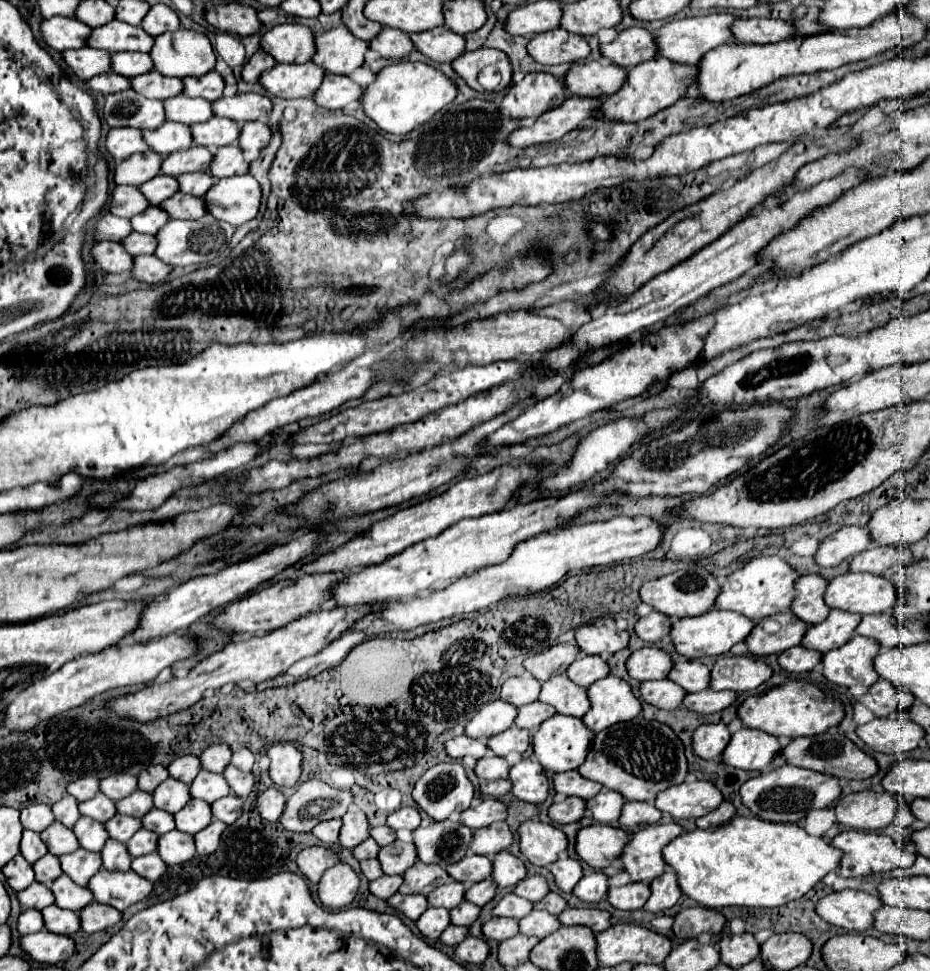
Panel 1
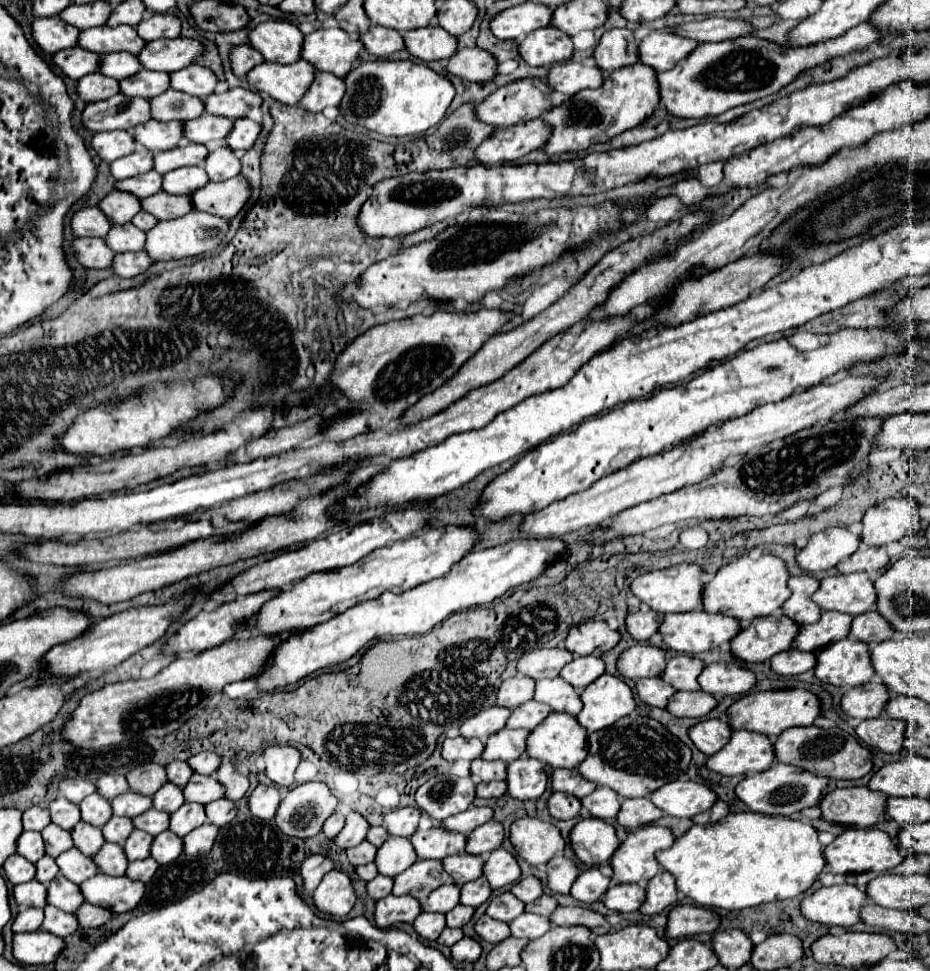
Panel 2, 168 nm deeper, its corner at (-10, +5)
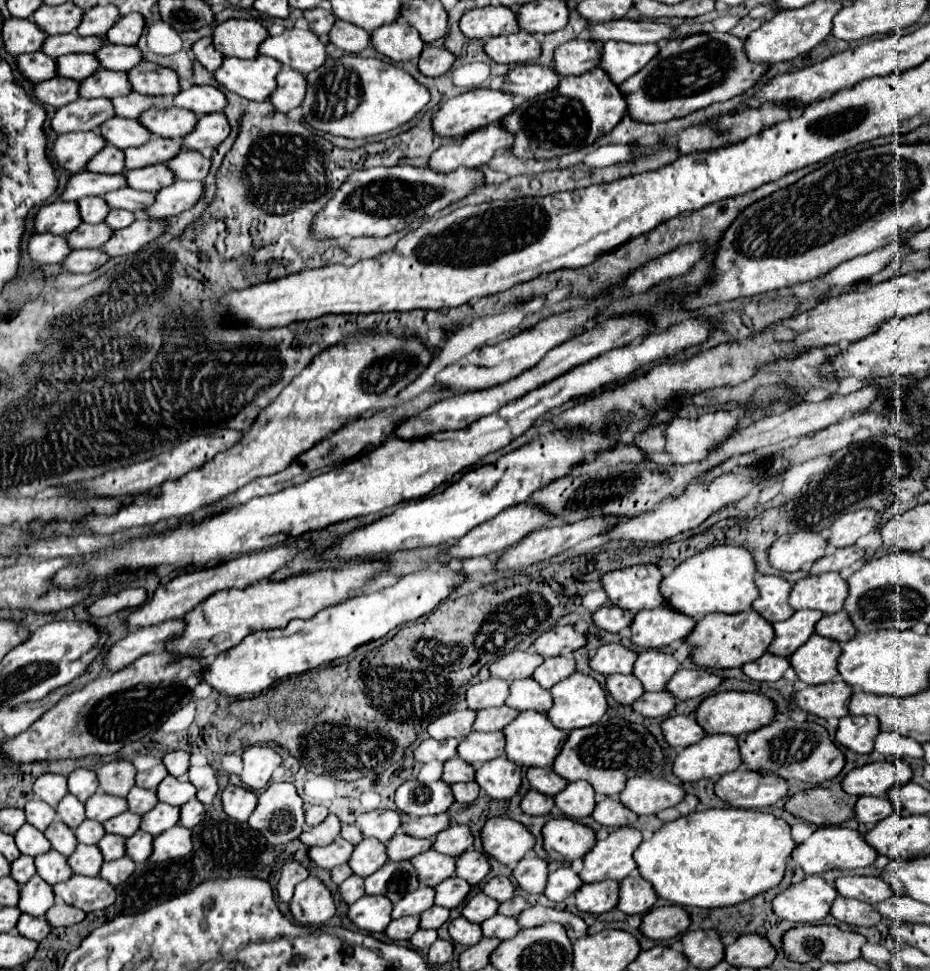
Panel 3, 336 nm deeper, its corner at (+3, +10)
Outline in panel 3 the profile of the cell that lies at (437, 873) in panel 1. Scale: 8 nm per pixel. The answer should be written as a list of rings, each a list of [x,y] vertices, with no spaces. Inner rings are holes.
[[[388,861],[376,873],[366,877],[366,895],[384,895],[398,903],[404,895],[416,891],[420,885],[418,873],[410,861]]]

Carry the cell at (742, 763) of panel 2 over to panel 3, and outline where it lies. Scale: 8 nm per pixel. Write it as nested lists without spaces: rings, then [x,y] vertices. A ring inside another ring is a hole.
[[[706,735],[702,741],[686,747],[674,759],[672,773],[682,781],[718,779],[742,765],[738,737]]]

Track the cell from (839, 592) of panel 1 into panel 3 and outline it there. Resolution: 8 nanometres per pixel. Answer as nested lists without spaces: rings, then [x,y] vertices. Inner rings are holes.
[[[822,573],[800,579],[790,593],[790,605],[794,609],[818,609],[830,615],[844,609],[846,597],[846,579],[840,573]]]

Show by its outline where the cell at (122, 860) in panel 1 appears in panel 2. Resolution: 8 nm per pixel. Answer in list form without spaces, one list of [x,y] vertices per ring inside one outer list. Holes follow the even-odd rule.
[[[103,844],[101,850],[93,856],[99,872],[109,876],[123,876],[127,870],[127,856],[119,844]]]

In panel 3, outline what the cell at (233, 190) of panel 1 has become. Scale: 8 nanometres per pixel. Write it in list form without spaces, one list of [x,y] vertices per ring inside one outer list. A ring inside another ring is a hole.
[[[174,181],[174,185],[164,187],[162,191],[156,193],[156,205],[152,205],[152,209],[146,209],[144,213],[152,213],[152,217],[180,215],[180,213],[192,209],[202,197],[204,197],[204,185],[200,181]]]

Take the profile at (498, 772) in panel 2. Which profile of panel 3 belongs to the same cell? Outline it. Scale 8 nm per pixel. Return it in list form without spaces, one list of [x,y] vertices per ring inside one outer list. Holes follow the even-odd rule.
[[[454,757],[454,759],[446,761],[446,765],[444,765],[442,779],[448,781],[450,785],[458,783],[458,781],[464,781],[464,783],[466,781],[474,781],[474,777],[476,777],[476,767],[466,763],[466,761],[462,761],[460,757]]]

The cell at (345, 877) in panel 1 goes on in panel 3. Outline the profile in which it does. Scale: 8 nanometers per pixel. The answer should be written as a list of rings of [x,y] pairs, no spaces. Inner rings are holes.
[[[314,875],[296,885],[296,893],[290,901],[294,921],[300,925],[322,925],[334,913],[334,897],[330,889]]]

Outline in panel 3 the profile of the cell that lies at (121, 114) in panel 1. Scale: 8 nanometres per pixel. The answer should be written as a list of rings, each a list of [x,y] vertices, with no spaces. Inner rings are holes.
[[[80,99],[60,107],[52,119],[52,129],[56,133],[70,131],[94,131],[104,121],[116,117],[112,99]]]

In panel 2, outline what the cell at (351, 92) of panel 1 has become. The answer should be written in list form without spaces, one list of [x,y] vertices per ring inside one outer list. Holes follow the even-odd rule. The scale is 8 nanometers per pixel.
[[[315,72],[315,80],[301,98],[301,106],[309,112],[323,112],[323,108],[337,106],[345,94],[345,82],[327,72]]]

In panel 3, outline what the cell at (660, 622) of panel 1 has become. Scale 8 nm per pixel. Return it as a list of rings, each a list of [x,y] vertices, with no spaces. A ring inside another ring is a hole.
[[[606,605],[606,607],[600,607],[596,613],[594,613],[594,623],[598,627],[602,627],[604,631],[610,631],[610,633],[620,633],[624,629],[628,629],[634,621],[634,613],[630,611],[624,611],[616,605]]]

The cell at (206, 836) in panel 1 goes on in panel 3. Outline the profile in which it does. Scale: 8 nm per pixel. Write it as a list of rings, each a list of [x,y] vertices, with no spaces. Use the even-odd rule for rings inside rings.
[[[174,825],[154,839],[154,853],[150,857],[152,863],[176,859],[188,855],[192,851],[192,831],[188,827]]]

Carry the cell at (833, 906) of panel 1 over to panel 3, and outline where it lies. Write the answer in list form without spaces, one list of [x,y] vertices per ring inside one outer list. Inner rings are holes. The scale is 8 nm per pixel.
[[[810,875],[802,883],[796,883],[776,895],[772,901],[774,913],[792,923],[816,923],[822,921],[838,897],[838,891],[826,883],[820,875]]]

